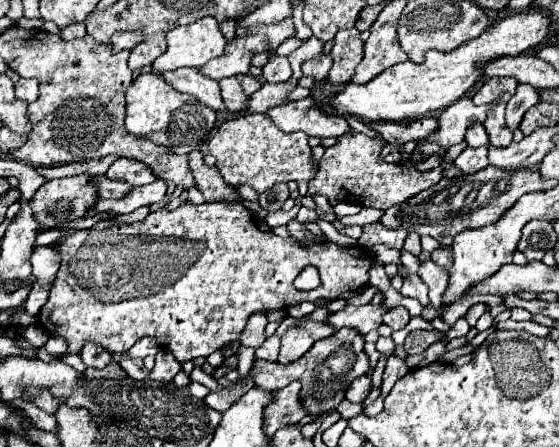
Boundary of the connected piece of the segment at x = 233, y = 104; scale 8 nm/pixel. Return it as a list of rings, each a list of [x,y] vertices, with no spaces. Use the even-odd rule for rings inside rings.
[[[227,77],[227,79],[221,79],[219,85],[221,85],[221,97],[223,97],[223,101],[225,101],[225,107],[227,107],[231,113],[241,113],[241,111],[245,111],[249,97],[247,97],[245,91],[241,89],[239,81],[237,81],[235,77]]]

